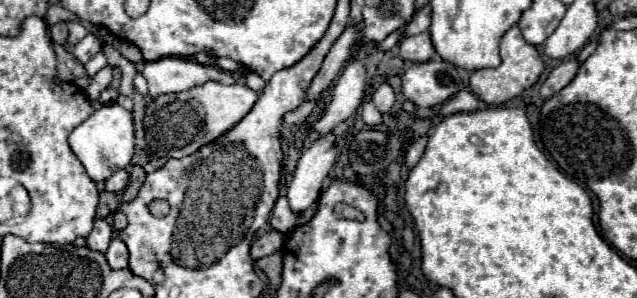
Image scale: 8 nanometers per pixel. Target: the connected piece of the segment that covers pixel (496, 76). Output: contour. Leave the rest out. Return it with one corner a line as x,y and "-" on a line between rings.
515,25
501,39
501,65
495,67
495,69
475,71
469,79
469,87
481,101
485,101
487,105
497,105
499,107
499,105
511,101
513,97
521,95
529,87
533,87
539,81
543,71
545,71
545,65
543,65
543,59
541,59
537,47
527,43
521,35
521,29

